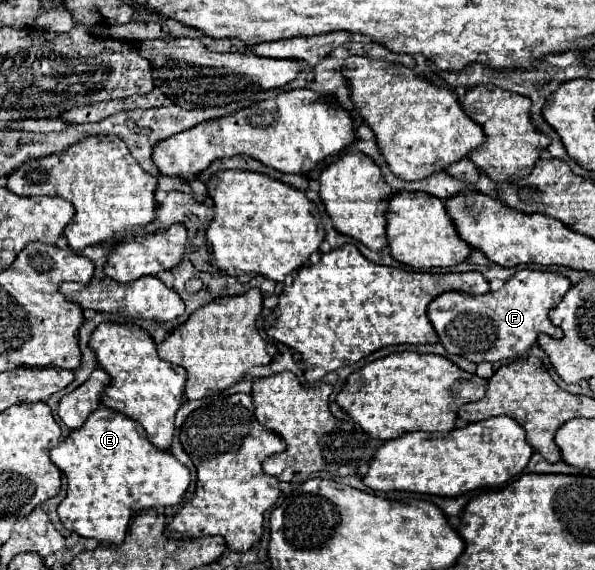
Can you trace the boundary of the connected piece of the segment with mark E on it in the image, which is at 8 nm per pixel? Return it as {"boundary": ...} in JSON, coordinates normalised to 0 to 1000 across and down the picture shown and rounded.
{"boundary":[[[175,711],[158,721],[134,753],[118,756],[118,763],[87,788],[87,812],[111,833],[114,861],[97,886],[97,907],[114,932],[131,935],[134,942],[158,942],[188,956],[202,956],[212,942],[215,914],[229,896],[266,893],[299,886],[319,851],[319,826],[282,791],[262,788],[249,770],[235,742],[225,735],[188,721]]]}

